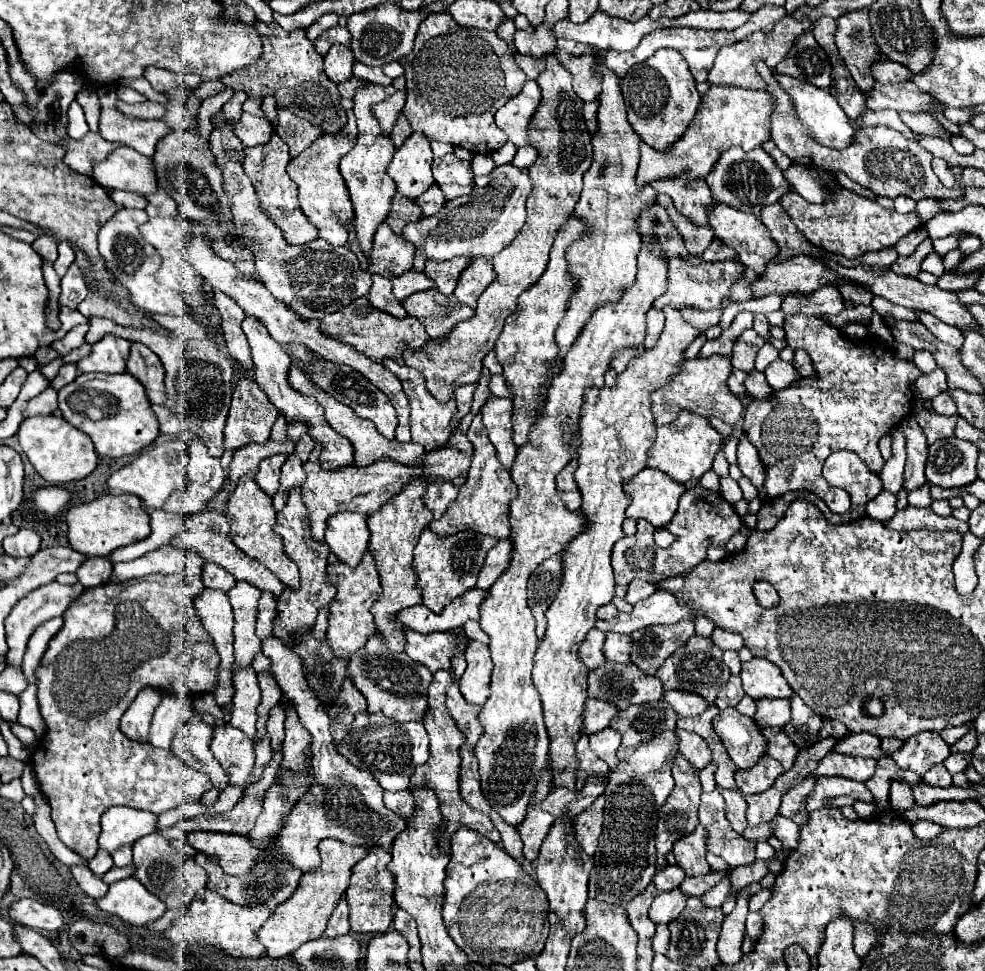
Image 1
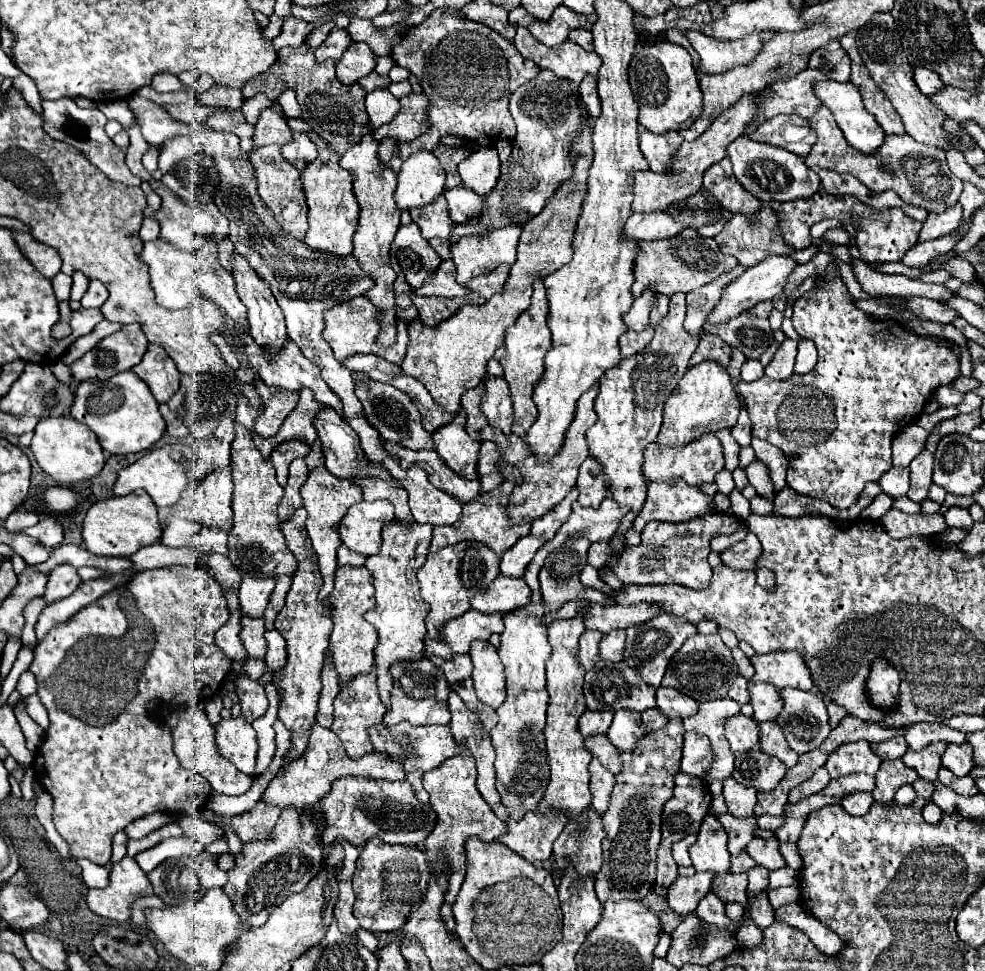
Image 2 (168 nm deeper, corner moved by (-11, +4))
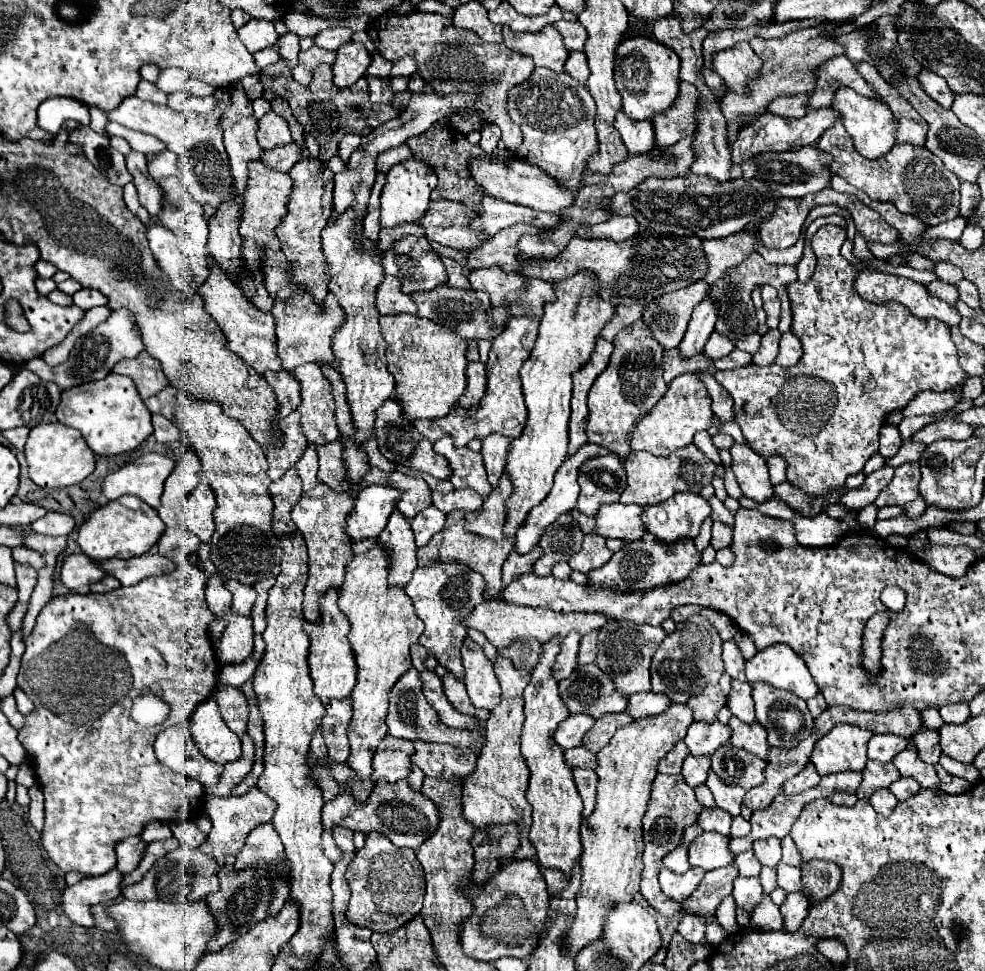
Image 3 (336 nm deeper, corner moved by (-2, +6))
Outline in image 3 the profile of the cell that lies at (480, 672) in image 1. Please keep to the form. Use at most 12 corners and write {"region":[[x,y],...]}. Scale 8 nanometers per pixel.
{"region":[[464,638],[460,654],[472,704],[488,712],[500,684],[482,648]]}

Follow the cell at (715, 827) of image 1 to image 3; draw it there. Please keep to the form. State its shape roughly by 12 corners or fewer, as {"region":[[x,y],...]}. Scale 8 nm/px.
{"region":[[778,838],[756,840],[754,854],[762,866],[776,868],[782,858]]}

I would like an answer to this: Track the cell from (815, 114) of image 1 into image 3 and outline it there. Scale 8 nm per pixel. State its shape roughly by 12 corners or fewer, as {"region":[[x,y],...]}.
{"region":[[838,88],[832,106],[864,158],[896,144],[896,118],[882,102]]}

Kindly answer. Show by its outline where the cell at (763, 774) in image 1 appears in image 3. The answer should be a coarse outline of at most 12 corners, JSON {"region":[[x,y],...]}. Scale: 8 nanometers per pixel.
{"region":[[730,742],[714,750],[722,782],[750,790],[764,782],[766,760]]}

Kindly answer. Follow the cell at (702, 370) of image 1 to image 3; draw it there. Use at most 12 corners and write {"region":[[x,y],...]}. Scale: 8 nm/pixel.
{"region":[[696,374],[674,378],[642,418],[632,452],[668,456],[712,426]]}

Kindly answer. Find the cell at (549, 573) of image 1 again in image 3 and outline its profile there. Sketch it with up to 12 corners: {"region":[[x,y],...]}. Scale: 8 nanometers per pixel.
{"region":[[570,512],[540,538],[544,556],[536,576],[550,576],[556,562],[580,552],[584,534]]}

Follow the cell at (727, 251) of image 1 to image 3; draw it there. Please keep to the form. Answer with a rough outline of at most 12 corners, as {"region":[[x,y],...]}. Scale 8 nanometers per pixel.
{"region":[[742,230],[702,240],[714,284],[754,252],[754,234]]}

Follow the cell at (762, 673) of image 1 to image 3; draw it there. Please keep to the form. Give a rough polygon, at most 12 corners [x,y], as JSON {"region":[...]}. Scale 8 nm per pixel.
{"region":[[772,644],[746,662],[760,680],[804,700],[820,692],[804,660]]}

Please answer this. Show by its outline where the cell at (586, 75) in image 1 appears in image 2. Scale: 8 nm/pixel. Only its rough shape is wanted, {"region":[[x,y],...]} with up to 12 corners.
{"region":[[517,28],[517,50],[539,68],[577,84],[601,60],[573,42],[545,46]]}

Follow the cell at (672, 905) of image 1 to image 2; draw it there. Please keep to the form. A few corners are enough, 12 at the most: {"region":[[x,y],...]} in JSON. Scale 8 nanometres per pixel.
{"region":[[711,872],[679,876],[665,896],[679,916],[711,890]]}

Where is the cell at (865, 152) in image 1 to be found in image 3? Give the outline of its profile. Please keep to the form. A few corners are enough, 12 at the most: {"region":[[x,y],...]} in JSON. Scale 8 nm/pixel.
{"region":[[842,124],[816,146],[830,170],[926,226],[960,216],[960,180],[926,148],[878,160]]}

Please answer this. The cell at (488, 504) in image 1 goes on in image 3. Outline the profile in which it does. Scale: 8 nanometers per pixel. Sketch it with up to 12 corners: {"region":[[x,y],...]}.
{"region":[[465,513],[447,515],[442,538],[418,548],[418,566],[462,562],[482,574],[484,600],[502,588],[514,538],[464,530]]}

